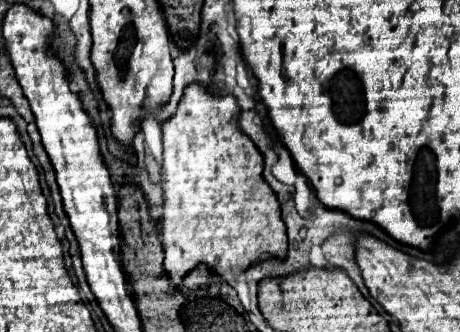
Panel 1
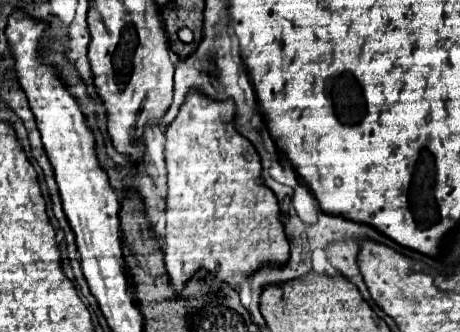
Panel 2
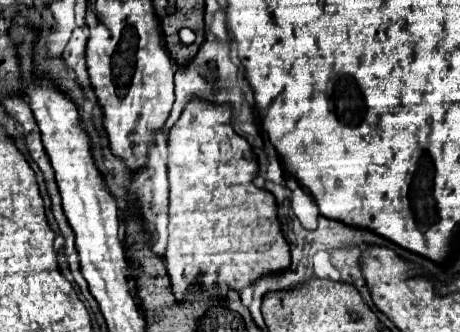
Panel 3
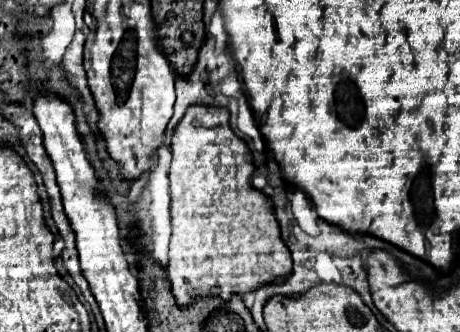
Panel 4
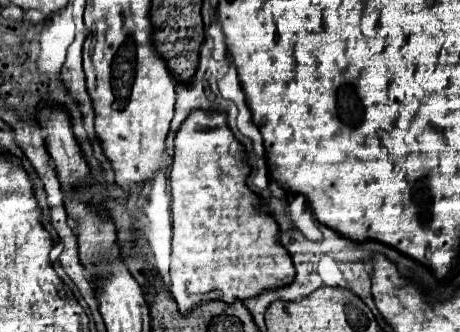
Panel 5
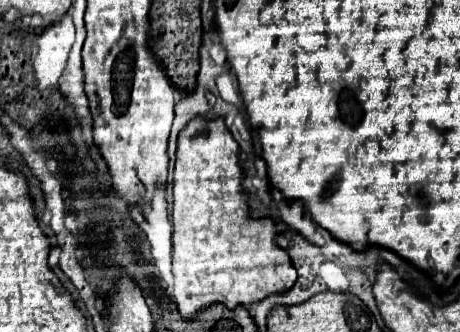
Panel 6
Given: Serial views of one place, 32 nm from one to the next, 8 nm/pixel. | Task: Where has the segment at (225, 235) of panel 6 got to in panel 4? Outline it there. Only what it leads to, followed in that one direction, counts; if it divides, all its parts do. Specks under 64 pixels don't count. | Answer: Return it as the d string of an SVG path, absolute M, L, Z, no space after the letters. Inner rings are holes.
M192 104L188 106L184 118L176 124L172 132L172 162L170 162L170 214L172 214L172 236L168 252L168 278L172 282L172 294L178 304L190 304L192 296L218 294L228 300L232 292L244 294L256 290L264 282L288 276L292 270L290 250L280 236L280 224L274 216L274 206L270 196L256 190L250 184L254 174L252 154L242 138L238 138L230 128L228 108Z

